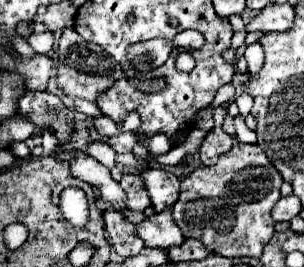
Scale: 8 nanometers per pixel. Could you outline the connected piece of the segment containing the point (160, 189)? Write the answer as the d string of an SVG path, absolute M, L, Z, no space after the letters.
M148 168L140 176L144 182L144 188L148 190L152 208L156 212L172 208L172 204L176 202L176 196L180 194L180 180L172 172L166 172L160 168L156 170Z

